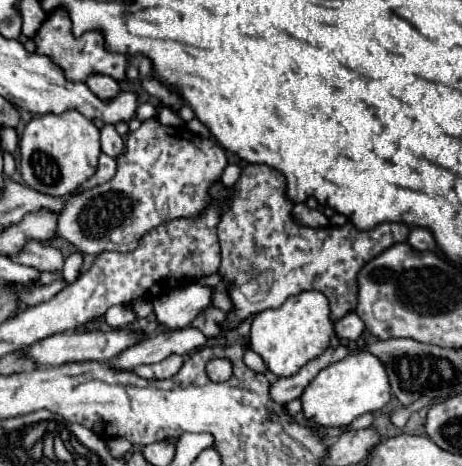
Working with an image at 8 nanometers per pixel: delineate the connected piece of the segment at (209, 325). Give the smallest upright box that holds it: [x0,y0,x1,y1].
[193,306,225,336]

